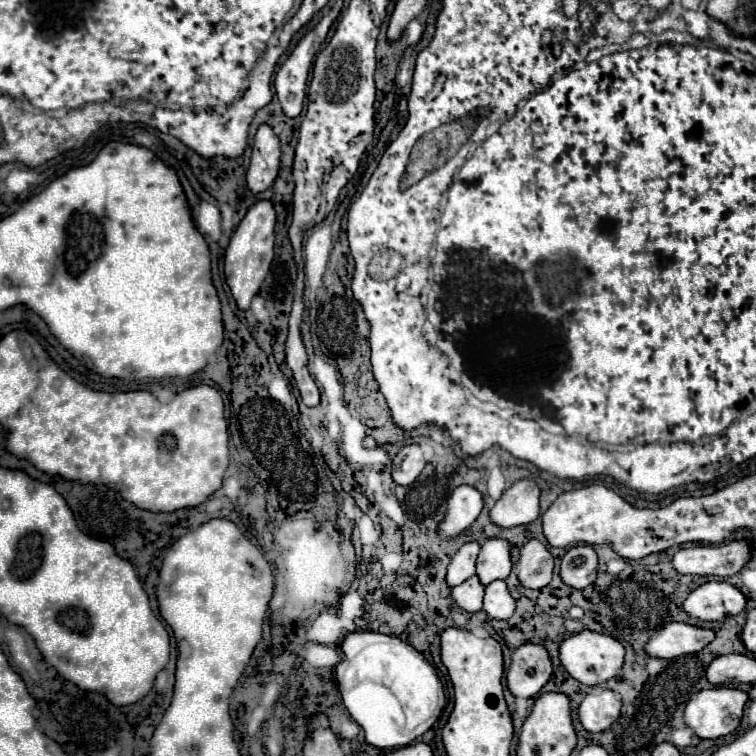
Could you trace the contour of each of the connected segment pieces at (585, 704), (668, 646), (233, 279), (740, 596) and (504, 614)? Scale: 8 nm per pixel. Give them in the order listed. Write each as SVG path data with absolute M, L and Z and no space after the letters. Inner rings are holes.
M594 689L580 705L580 723L590 733L606 731L620 717L622 701L618 693L610 689Z
M668 623L646 643L646 653L652 657L674 659L680 655L698 653L712 643L714 637L714 629L696 627L690 623Z
M258 199L244 215L240 221L238 229L234 231L230 245L226 249L226 259L224 259L224 275L226 283L230 285L230 291L238 303L240 309L248 309L252 297L260 291L262 281L266 279L270 271L270 263L274 259L274 223L276 223L276 211L272 201L268 199Z
M724 581L704 583L694 589L684 601L682 609L700 621L716 621L728 615L738 615L746 607L746 595Z
M492 581L486 585L484 611L494 619L510 619L514 615L516 601L508 591L506 581Z

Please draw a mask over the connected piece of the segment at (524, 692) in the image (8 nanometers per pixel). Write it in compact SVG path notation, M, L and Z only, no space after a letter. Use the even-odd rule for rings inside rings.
M526 643L512 655L506 681L514 697L534 697L552 677L552 659L544 645Z

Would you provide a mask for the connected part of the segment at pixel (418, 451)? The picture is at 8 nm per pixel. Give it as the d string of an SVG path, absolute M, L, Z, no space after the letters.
M418 443L404 445L394 457L392 479L398 485L410 485L422 473L424 465L426 465L426 459L422 455L422 447Z

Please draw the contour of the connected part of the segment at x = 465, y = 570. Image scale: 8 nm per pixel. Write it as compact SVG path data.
M468 541L452 557L452 561L448 565L448 575L446 575L446 579L452 587L460 585L462 581L466 581L468 577L474 575L474 565L476 565L478 551L480 551L480 543L478 541Z

